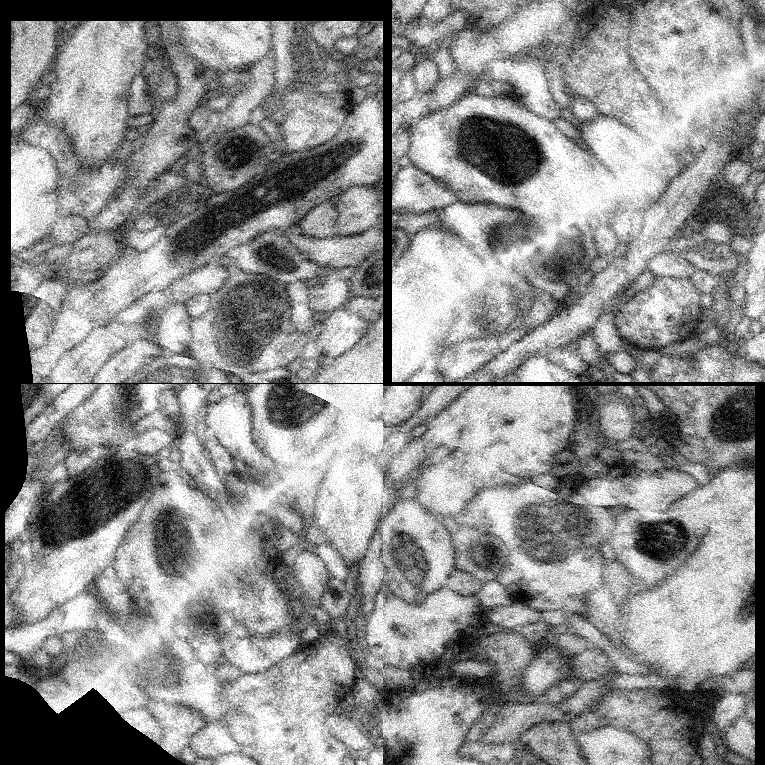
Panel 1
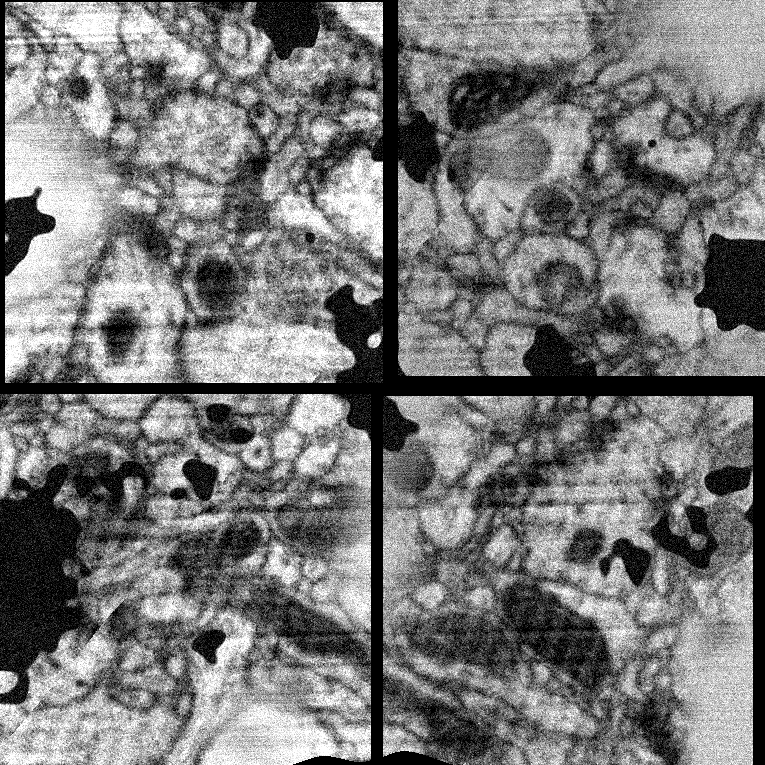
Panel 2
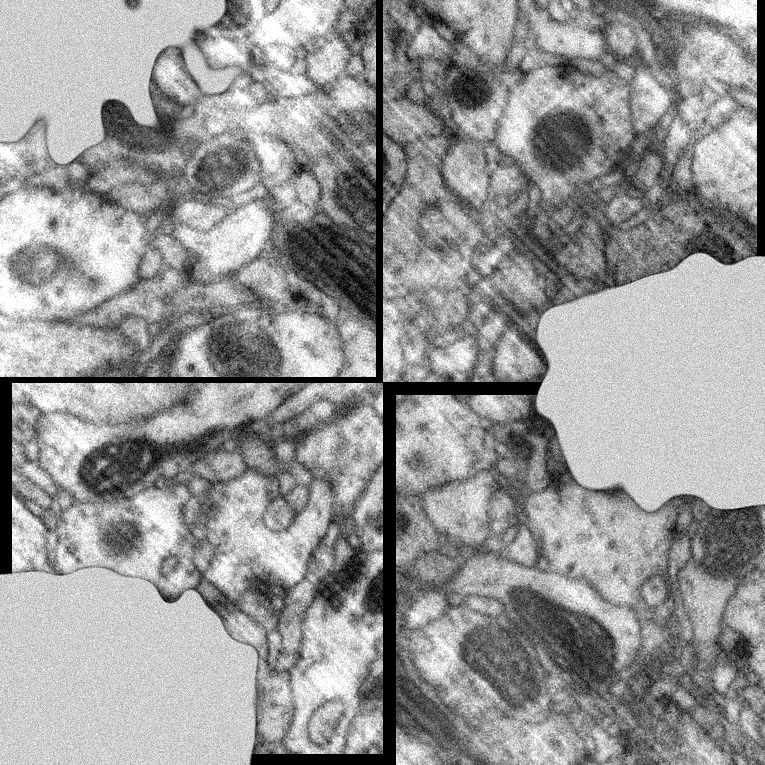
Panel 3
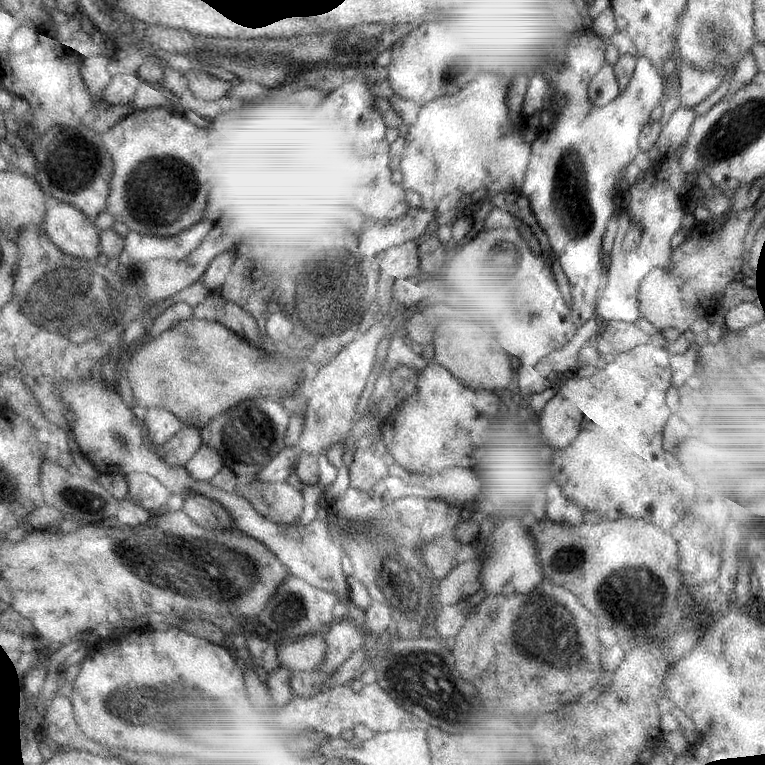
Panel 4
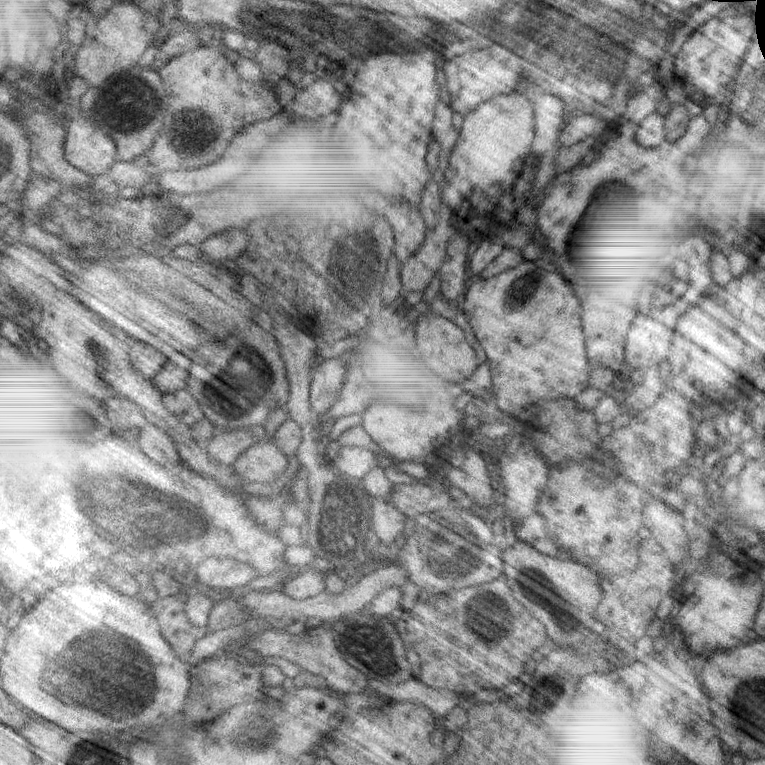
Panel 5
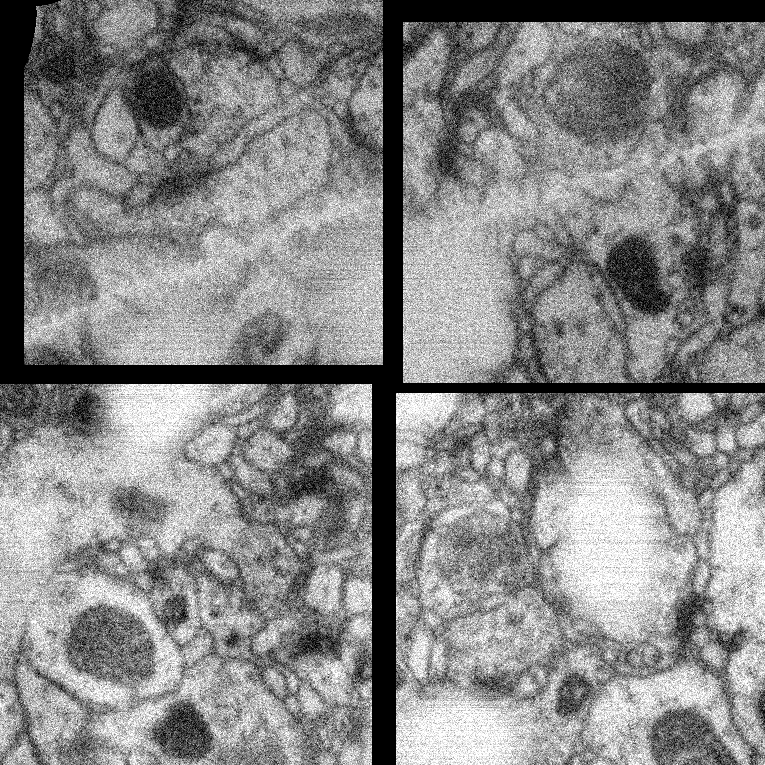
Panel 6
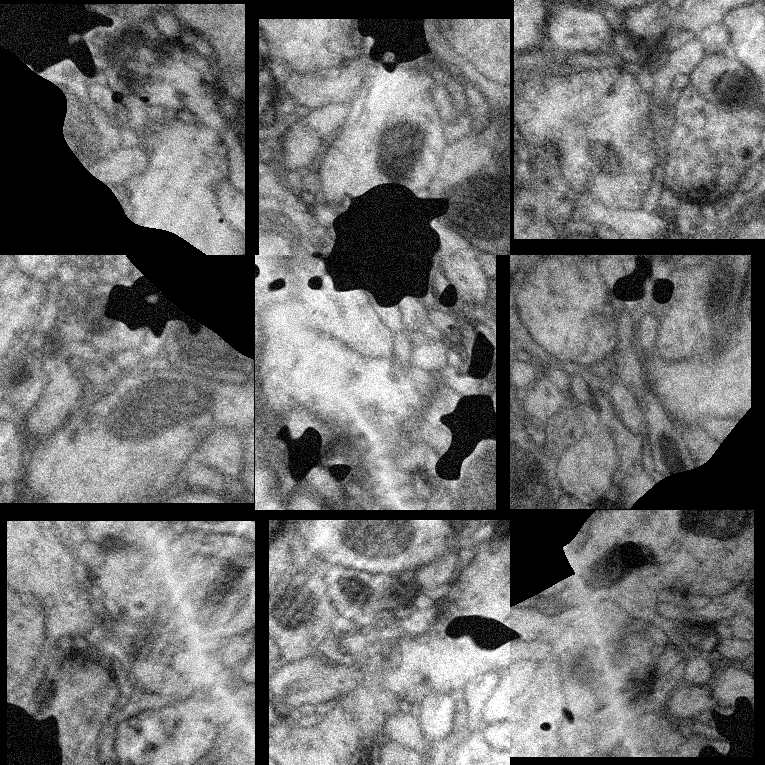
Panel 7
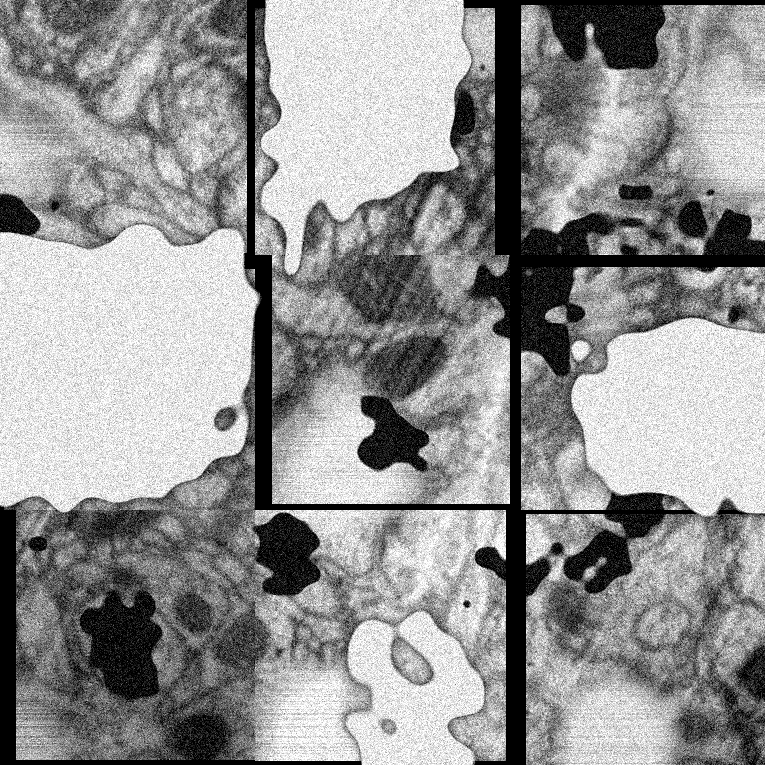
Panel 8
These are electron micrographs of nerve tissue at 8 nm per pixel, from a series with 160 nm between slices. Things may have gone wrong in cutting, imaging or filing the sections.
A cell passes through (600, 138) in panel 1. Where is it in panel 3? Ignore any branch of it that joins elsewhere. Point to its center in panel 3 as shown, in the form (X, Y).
(466, 172)

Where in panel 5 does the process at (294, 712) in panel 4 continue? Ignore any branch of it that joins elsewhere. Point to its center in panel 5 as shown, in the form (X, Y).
(315, 649)

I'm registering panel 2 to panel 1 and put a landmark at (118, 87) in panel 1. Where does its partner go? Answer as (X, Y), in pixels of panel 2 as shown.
(133, 713)

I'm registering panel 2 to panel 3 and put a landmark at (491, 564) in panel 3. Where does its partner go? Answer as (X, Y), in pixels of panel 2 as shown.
(476, 552)

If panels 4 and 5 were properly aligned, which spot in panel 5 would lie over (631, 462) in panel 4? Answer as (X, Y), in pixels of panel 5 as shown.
(589, 519)

